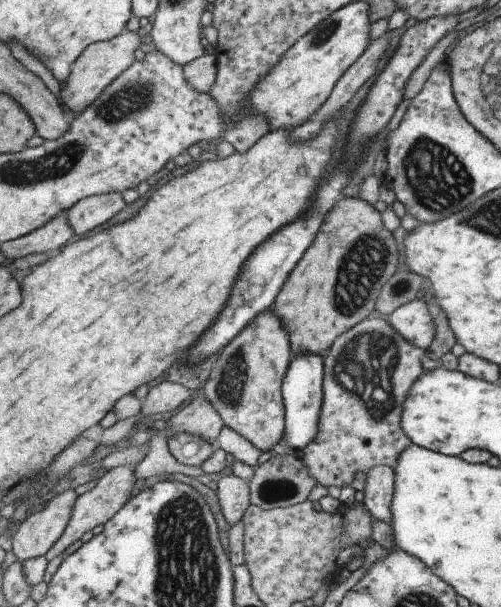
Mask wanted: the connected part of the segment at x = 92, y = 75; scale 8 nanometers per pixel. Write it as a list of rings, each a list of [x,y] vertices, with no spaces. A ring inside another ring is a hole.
[[[127,29],[111,41],[100,41],[90,45],[74,63],[72,74],[67,78],[65,85],[62,87],[60,84],[64,110],[70,113],[76,112],[78,115],[88,110],[102,96],[102,93],[137,61],[136,50],[140,46],[142,46],[140,34]]]

